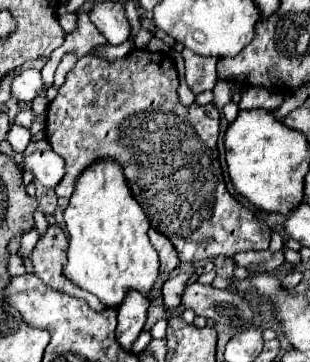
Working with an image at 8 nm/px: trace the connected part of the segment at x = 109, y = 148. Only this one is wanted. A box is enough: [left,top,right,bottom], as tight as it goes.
[46,48,270,262]

